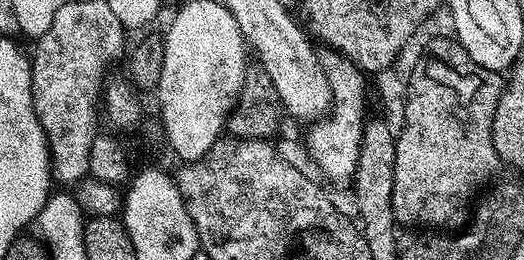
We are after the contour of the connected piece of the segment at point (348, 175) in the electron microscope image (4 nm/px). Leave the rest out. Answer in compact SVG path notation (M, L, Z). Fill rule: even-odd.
M334 52L330 59L325 59L324 69L328 84L332 109L325 116L319 117L304 135L304 143L308 155L315 164L315 169L334 182L349 183L358 167L360 144L362 143L362 127L367 121L366 114L366 81L367 75L356 66Z

